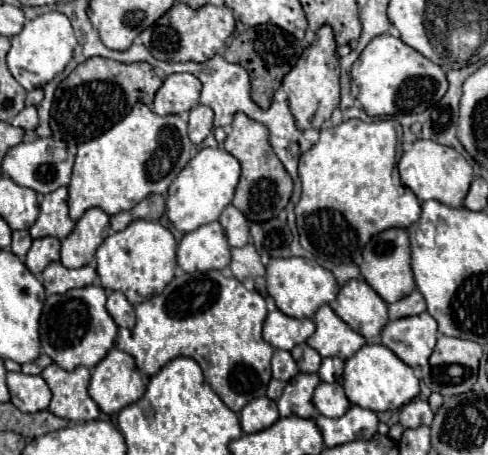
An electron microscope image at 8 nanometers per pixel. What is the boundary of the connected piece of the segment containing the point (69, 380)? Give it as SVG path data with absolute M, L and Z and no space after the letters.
M51 363L47 369L43 369L41 377L49 385L53 399L49 405L49 411L57 417L65 417L73 423L77 421L93 421L99 417L97 403L89 397L87 385L89 385L89 369L77 367L73 371L65 371Z

